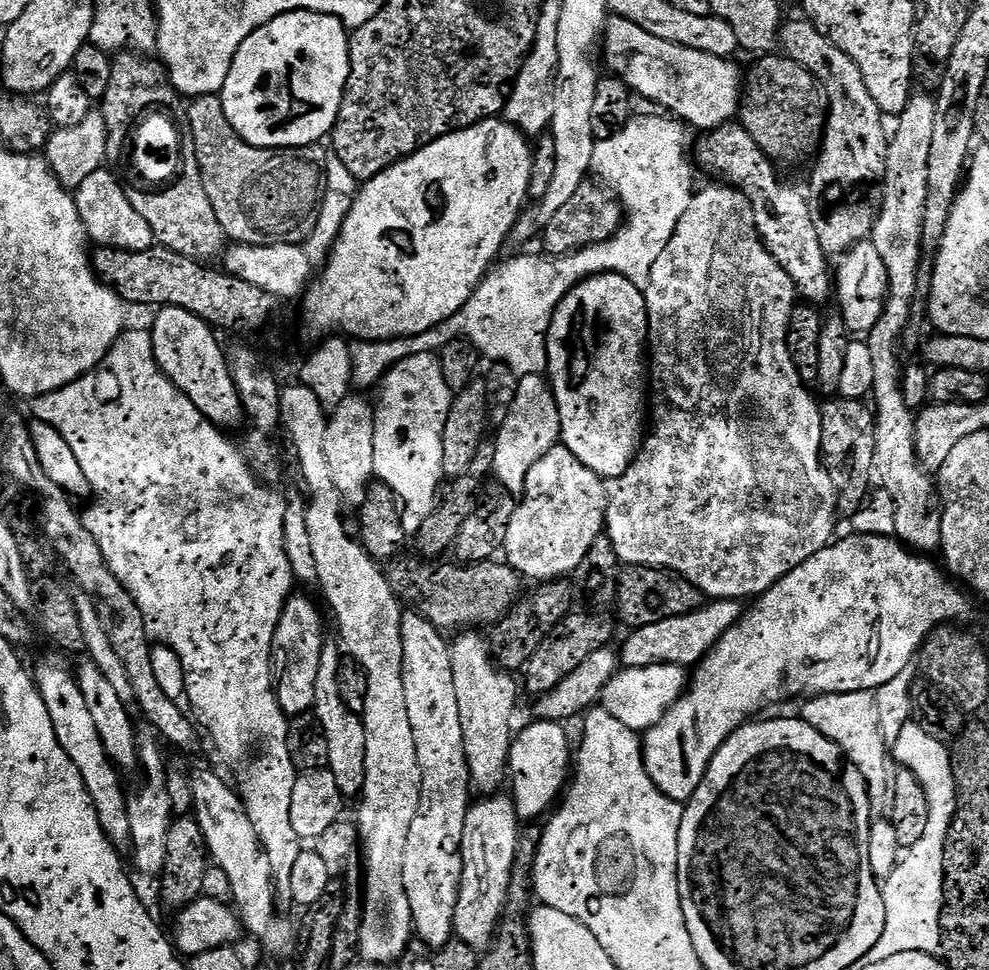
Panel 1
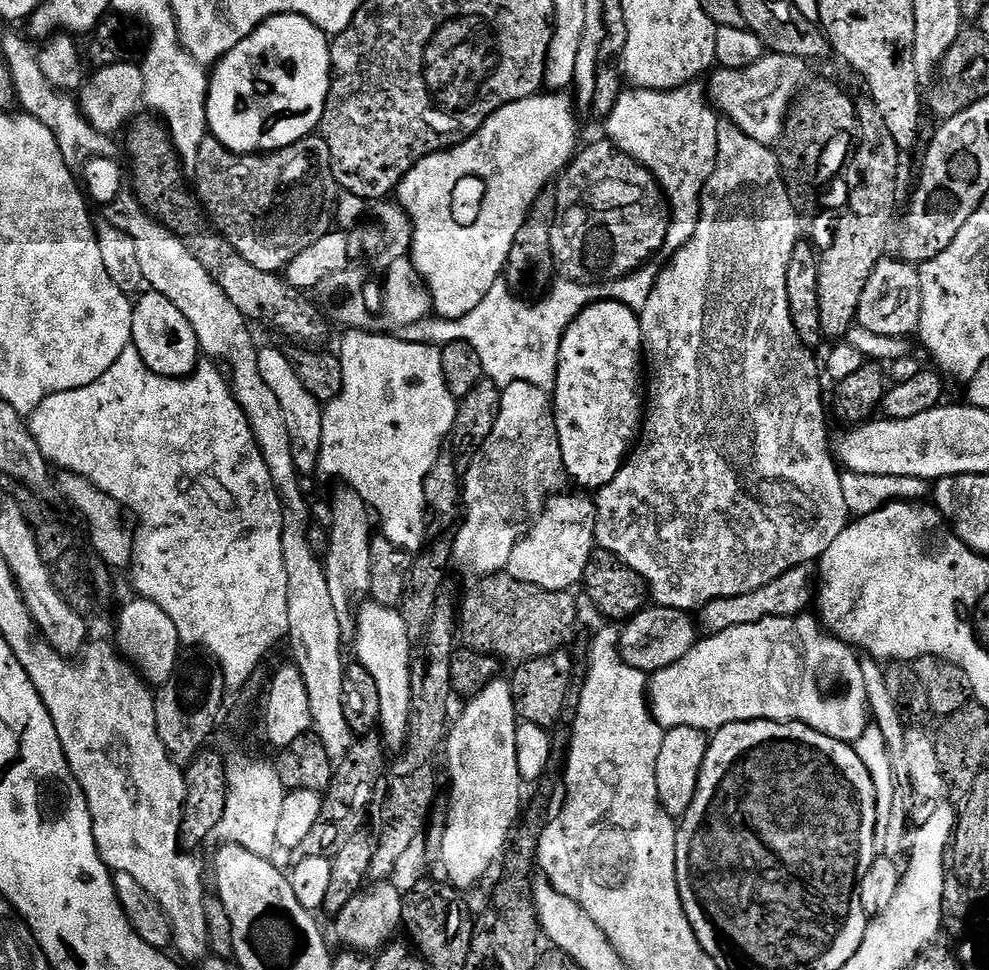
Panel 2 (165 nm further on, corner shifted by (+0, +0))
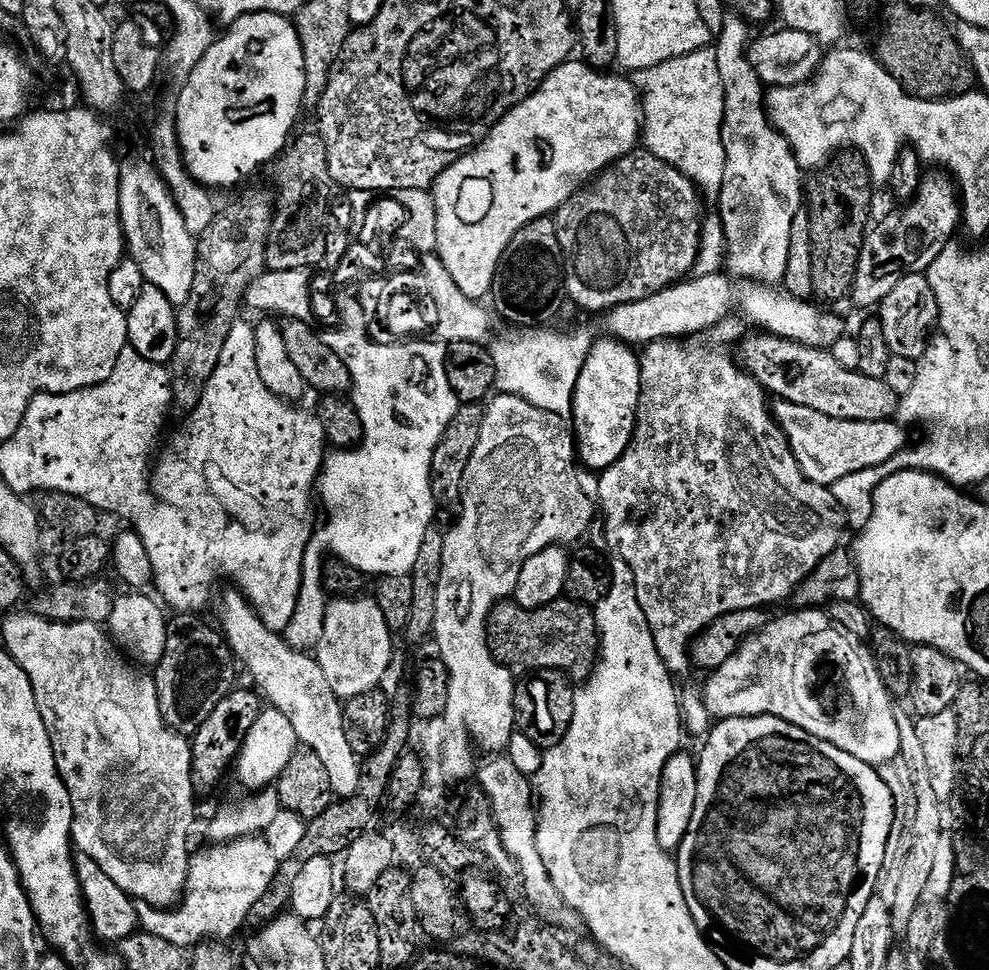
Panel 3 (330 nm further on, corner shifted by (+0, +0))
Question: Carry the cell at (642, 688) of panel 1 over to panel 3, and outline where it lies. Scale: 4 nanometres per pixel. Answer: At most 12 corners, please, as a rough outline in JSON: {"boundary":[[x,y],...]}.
{"boundary":[[792,610],[711,673],[717,721],[773,716],[873,766],[898,708],[869,645]]}

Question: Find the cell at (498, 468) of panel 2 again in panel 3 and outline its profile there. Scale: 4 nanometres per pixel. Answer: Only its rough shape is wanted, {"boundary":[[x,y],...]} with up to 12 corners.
{"boundary":[[487,405],[444,538],[432,627],[442,766],[517,731],[489,614],[534,554],[580,542],[593,497],[569,421]]}

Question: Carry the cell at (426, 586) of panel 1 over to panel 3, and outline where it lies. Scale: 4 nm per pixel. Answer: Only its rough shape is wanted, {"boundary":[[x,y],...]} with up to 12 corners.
{"boundary":[[561,598],[501,602],[488,645],[514,674],[584,682],[600,658],[595,611]]}

